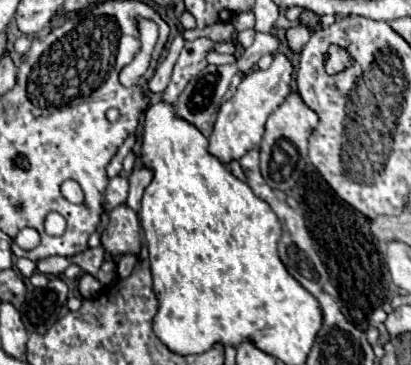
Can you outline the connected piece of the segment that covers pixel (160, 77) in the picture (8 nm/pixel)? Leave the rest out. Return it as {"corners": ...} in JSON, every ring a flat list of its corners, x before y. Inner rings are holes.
{"corners":[[176,36,176,38,172,40,172,44,168,46,166,58,158,64,158,68,156,68,154,76,152,76,152,80,148,82,148,90,150,90,150,92,164,92,164,90,166,90,166,86,168,86,168,82,170,82,170,76,172,76,172,70,174,70,174,64,176,64,176,60,178,60,178,54,180,54,182,46,184,46,182,36]]}

